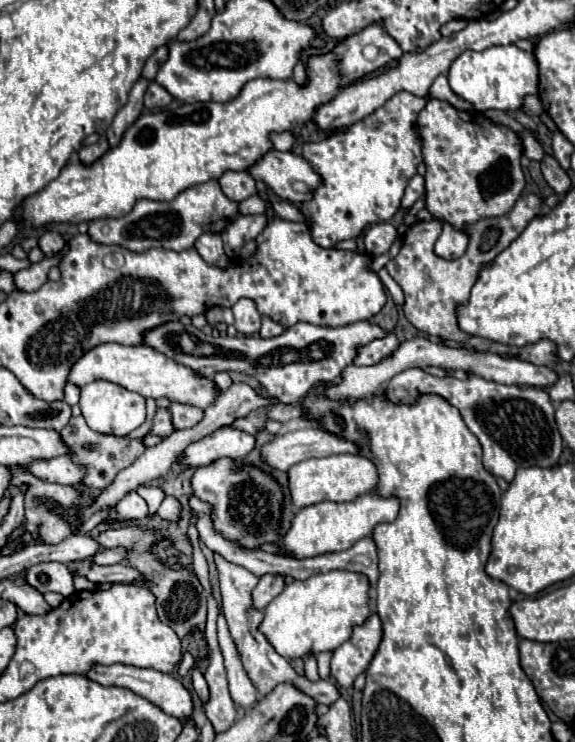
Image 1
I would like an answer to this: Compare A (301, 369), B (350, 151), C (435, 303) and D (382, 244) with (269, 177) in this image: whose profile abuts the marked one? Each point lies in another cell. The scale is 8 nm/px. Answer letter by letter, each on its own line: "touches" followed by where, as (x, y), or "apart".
A: apart
B: touches (314, 171)
C: apart
D: apart

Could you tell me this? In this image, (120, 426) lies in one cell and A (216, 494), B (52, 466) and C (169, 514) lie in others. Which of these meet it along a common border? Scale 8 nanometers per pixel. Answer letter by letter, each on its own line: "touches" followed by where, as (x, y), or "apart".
A: apart
B: apart
C: apart

